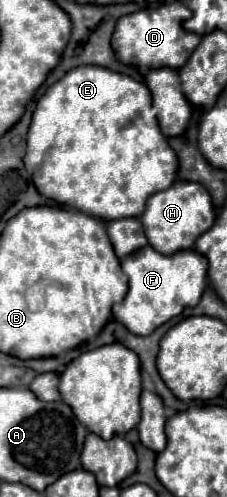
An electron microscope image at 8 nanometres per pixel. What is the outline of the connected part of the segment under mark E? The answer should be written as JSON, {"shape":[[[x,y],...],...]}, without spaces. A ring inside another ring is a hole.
{"shape":[[[77,66],[47,88],[33,112],[23,162],[43,196],[103,220],[141,216],[147,198],[169,188],[179,168],[177,154],[161,134],[155,112],[151,110],[151,92],[147,92],[147,86],[103,66]]]}

